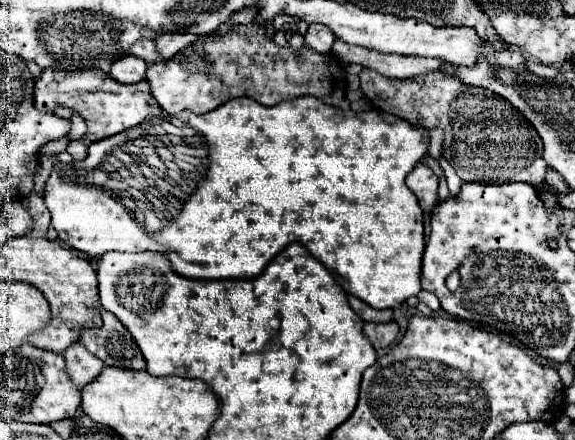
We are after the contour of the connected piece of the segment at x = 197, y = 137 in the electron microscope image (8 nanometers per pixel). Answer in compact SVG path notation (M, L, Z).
M314 96L284 100L270 108L260 106L252 98L234 98L206 114L194 114L192 110L184 110L180 114L160 114L142 122L136 128L94 142L88 152L88 158L96 158L96 162L88 162L92 170L80 170L80 166L72 166L72 162L56 164L44 188L44 200L52 214L52 226L58 232L58 238L66 246L82 250L92 258L100 258L104 252L110 250L118 250L118 252L162 250L168 254L172 262L172 270L176 270L180 276L186 278L198 278L198 280L254 278L264 272L268 262L280 250L284 250L288 242L302 242L310 250L310 254L316 254L316 258L320 258L320 262L328 266L330 274L346 280L346 284L342 286L348 294L354 294L356 298L368 302L368 306L376 310L384 310L384 308L400 306L410 296L418 296L418 292L422 290L420 262L424 252L424 224L422 224L424 216L422 216L422 208L418 206L418 198L406 186L404 180L410 174L410 170L426 156L428 144L430 144L430 136L424 126L410 124L404 118L380 110L342 114L342 110L326 106L324 102L320 102L320 98Z

